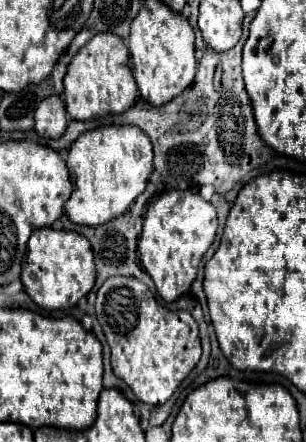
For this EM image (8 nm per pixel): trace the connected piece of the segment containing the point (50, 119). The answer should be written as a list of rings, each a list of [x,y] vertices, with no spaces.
[[[51,95],[35,111],[35,131],[45,139],[59,139],[67,129],[67,111],[61,97]]]

